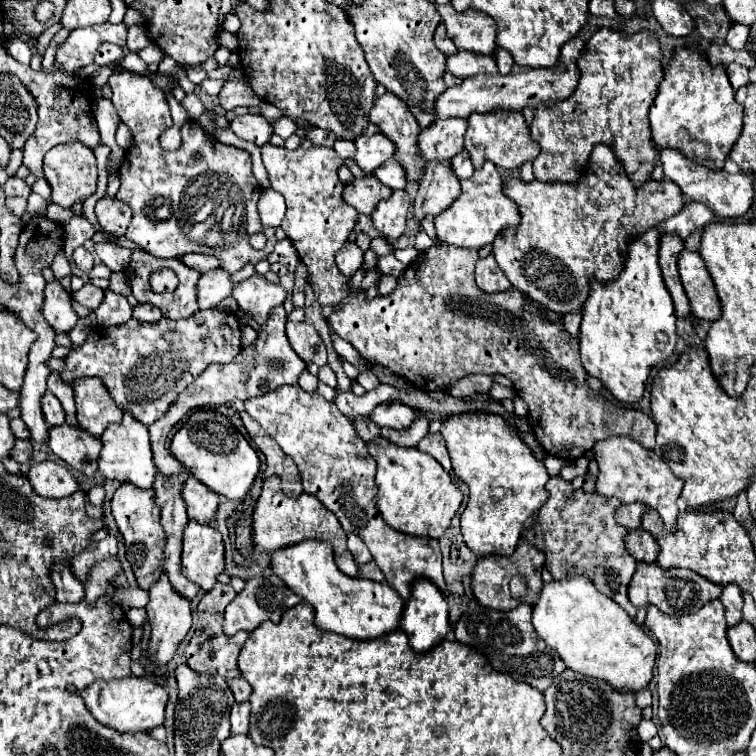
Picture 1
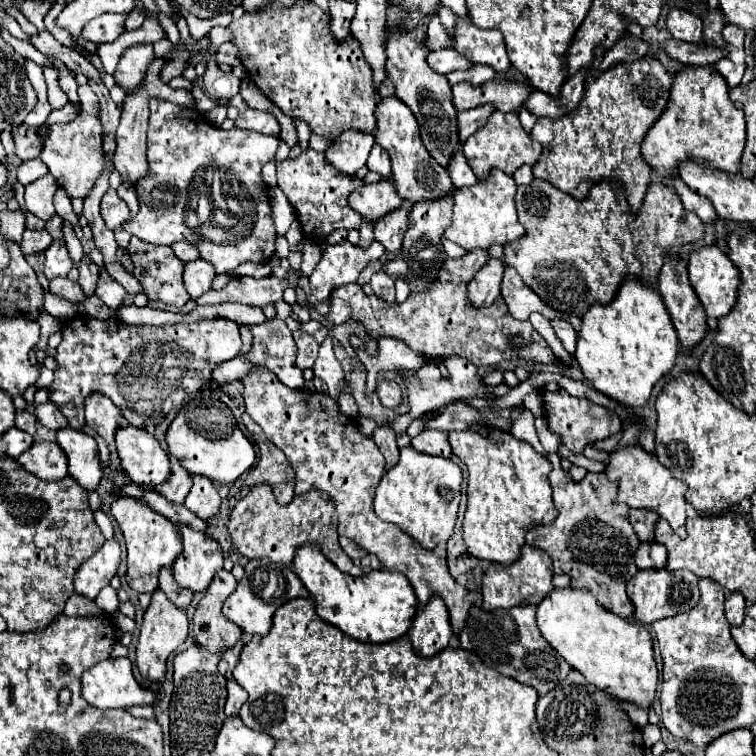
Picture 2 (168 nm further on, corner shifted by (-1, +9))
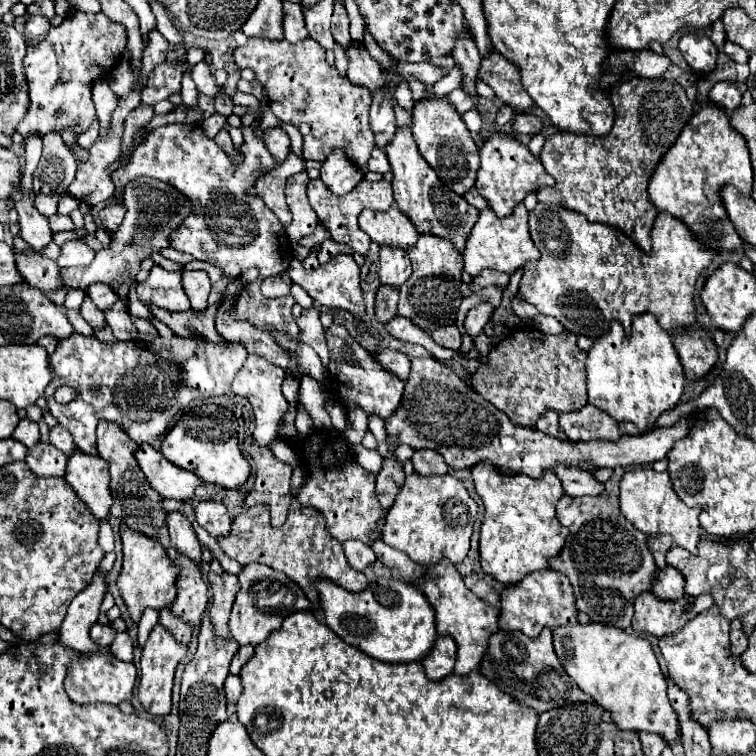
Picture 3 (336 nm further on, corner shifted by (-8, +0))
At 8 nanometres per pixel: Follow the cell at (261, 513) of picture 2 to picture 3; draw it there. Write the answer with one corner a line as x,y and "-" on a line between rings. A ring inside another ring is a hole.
264,504
246,508
232,522
230,536
220,538
218,544
222,546
226,556
240,562
242,566
260,562
274,570
282,570
290,580
294,580
304,590
304,594
312,602
314,610
320,610
318,590
314,588
314,582
320,578
330,580
342,588
346,588
348,592
362,592
368,586
368,580
362,572
348,568
346,556
342,552
342,544
338,540
332,540
332,536
328,536
324,516
320,512
316,512
316,508
292,506
284,528
270,526
270,512
268,512
268,508
264,508

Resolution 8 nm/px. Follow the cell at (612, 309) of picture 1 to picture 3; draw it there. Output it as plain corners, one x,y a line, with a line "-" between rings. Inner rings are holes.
650,314
636,316
630,334
626,334
622,324
612,324
610,330
590,348
586,360
586,374
588,374
588,402
610,414
616,422
632,422
640,432
652,430
658,416
662,412
672,410
684,392
684,372
680,358
674,350
674,344
670,340
670,334
664,332
660,324
656,324
656,318
652,318

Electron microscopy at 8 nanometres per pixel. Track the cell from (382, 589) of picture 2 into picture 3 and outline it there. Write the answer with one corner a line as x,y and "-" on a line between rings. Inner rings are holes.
376,578
358,594
344,592
336,584
320,584
320,604
332,632
382,662
420,662
438,638
434,608
414,584
404,580

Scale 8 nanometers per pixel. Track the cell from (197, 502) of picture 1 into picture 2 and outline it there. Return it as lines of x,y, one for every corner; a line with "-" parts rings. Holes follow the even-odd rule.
195,475
193,487
191,487
189,495
185,497
185,507
207,521
209,517
217,515
219,505
221,505
221,497
219,497
217,489
213,487
213,481
205,479
203,475

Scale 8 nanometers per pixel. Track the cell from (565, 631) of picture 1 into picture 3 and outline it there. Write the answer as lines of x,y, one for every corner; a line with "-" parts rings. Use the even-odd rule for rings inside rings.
574,624
556,628
554,650
568,676
598,706
612,714
612,722
620,730
654,732
660,734
668,746
676,744
680,732
678,714
668,700
666,678
646,638
602,624

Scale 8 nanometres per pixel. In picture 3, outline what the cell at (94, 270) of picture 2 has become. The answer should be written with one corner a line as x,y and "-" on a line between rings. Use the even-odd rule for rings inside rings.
88,296
84,298
84,304
82,304
82,308
80,308
80,314
84,316
84,320
86,320
92,328
104,328
104,326
106,326
106,322
104,322
104,312
98,310
98,308
92,304
92,300
88,300

